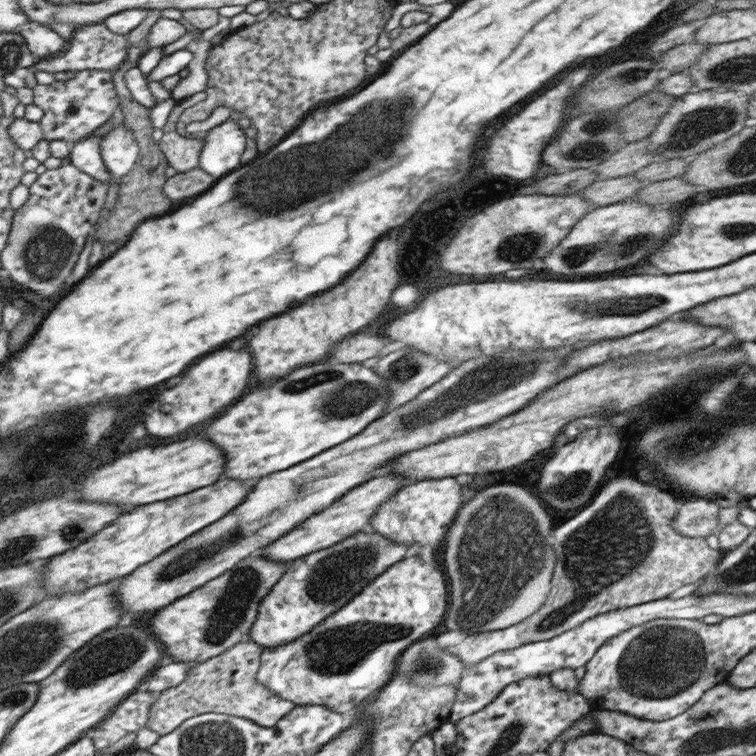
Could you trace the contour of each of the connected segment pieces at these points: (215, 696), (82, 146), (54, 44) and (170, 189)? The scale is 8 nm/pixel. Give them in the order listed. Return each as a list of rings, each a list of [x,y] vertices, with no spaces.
[[[247,640],[234,644],[211,659],[197,662],[195,666],[187,670],[187,676],[183,682],[155,694],[157,700],[149,708],[149,718],[145,727],[157,736],[161,736],[173,731],[184,720],[203,713],[245,717],[265,728],[273,726],[296,704],[275,695],[271,689],[257,680],[262,651],[260,645]]]
[[[103,135],[78,141],[70,154],[70,163],[75,164],[79,170],[86,172],[91,177],[110,185],[113,174],[105,166],[103,155],[101,155],[101,142],[103,142]]]
[[[30,21],[29,29],[20,33],[25,38],[32,53],[41,59],[57,56],[69,45],[69,42],[50,26],[35,21]]]
[[[192,168],[189,172],[176,173],[165,180],[164,193],[171,200],[185,200],[205,192],[213,182],[215,180],[201,168]]]

